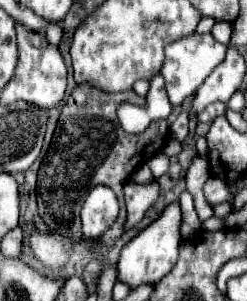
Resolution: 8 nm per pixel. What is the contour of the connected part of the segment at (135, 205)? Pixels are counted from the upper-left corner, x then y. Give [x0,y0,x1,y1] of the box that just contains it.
[124,181,158,231]

